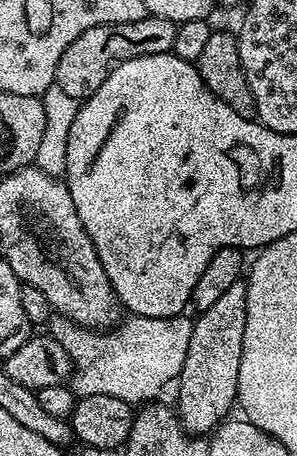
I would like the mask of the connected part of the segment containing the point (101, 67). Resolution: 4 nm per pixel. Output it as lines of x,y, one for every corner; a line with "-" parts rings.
145,16
137,22
119,22
118,24
102,24
94,28
86,28
74,44
62,52
62,60
58,60
56,69
55,89
61,90
68,98
83,100
89,98
98,88
102,88
102,80
131,58
141,58
142,56
154,56
155,54
167,54
172,50
172,45
176,40
177,23
158,18
155,16

